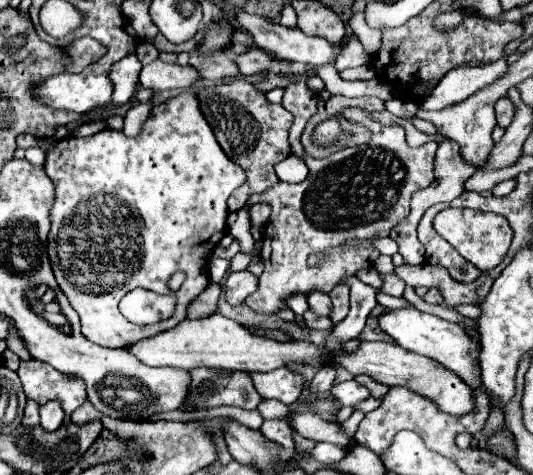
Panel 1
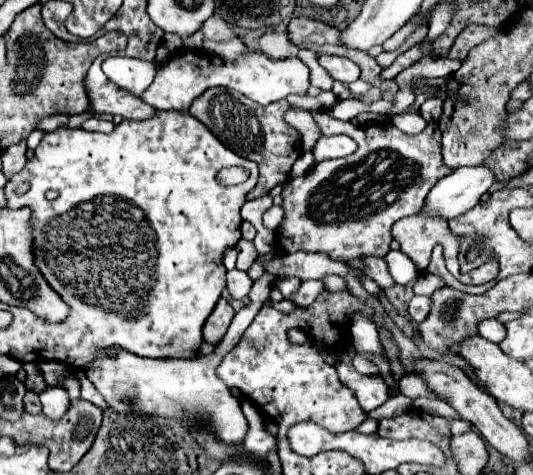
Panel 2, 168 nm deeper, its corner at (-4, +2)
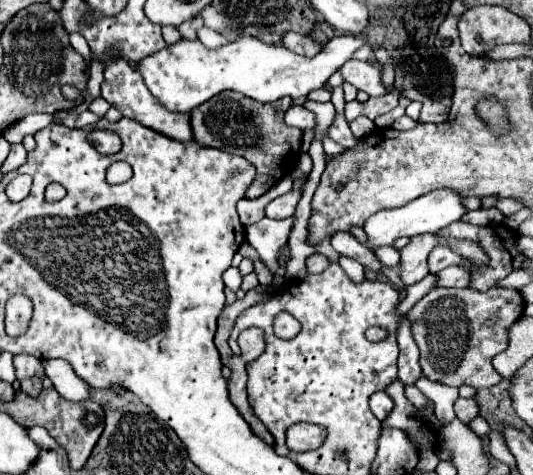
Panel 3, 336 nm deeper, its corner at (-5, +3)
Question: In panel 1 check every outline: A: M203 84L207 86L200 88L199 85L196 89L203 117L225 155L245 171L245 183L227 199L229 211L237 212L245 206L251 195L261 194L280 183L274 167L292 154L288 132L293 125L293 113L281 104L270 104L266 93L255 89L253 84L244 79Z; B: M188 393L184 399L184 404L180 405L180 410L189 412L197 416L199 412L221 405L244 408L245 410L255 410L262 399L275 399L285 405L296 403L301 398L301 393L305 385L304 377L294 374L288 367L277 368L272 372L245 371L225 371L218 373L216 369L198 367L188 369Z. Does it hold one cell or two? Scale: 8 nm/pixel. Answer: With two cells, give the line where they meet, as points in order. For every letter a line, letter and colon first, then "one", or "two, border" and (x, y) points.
A: one
B: two, border (250, 373), (250, 380), (254, 385), (254, 389), (262, 398)

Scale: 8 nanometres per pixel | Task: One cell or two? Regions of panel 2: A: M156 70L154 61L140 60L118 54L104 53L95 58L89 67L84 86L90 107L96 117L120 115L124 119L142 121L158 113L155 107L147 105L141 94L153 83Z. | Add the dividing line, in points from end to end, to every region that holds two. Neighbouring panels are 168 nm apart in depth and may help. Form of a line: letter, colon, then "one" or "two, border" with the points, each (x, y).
A: two, border (114, 55), (107, 57), (101, 63), (102, 71), (120, 87), (140, 97)

